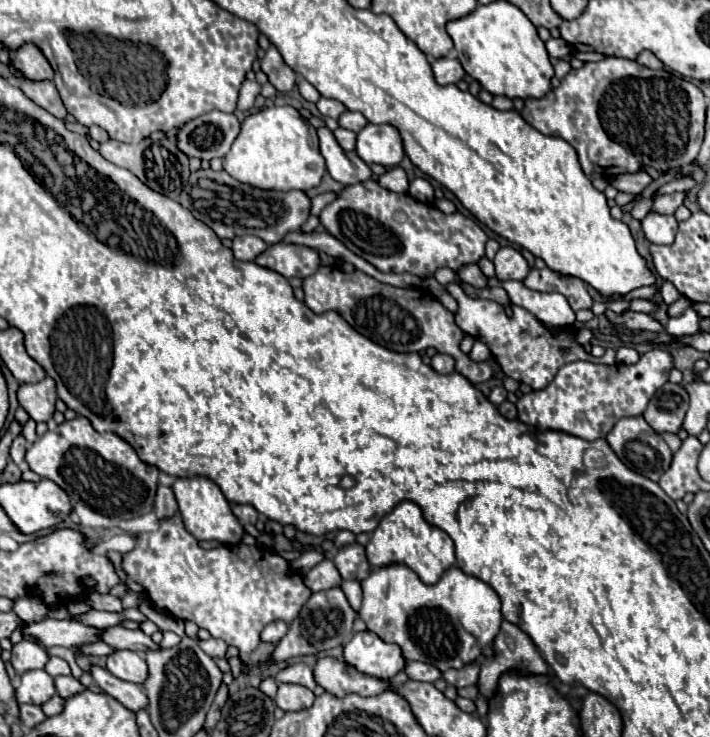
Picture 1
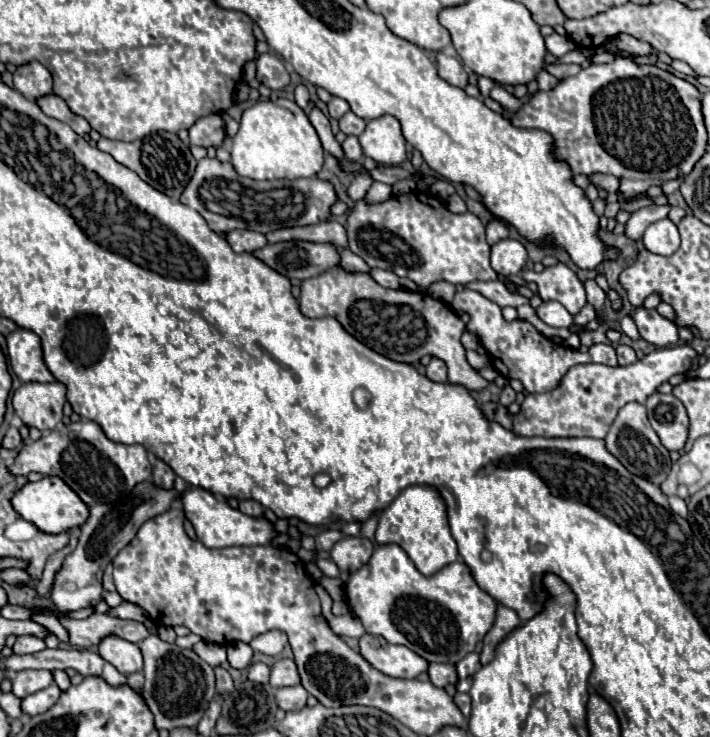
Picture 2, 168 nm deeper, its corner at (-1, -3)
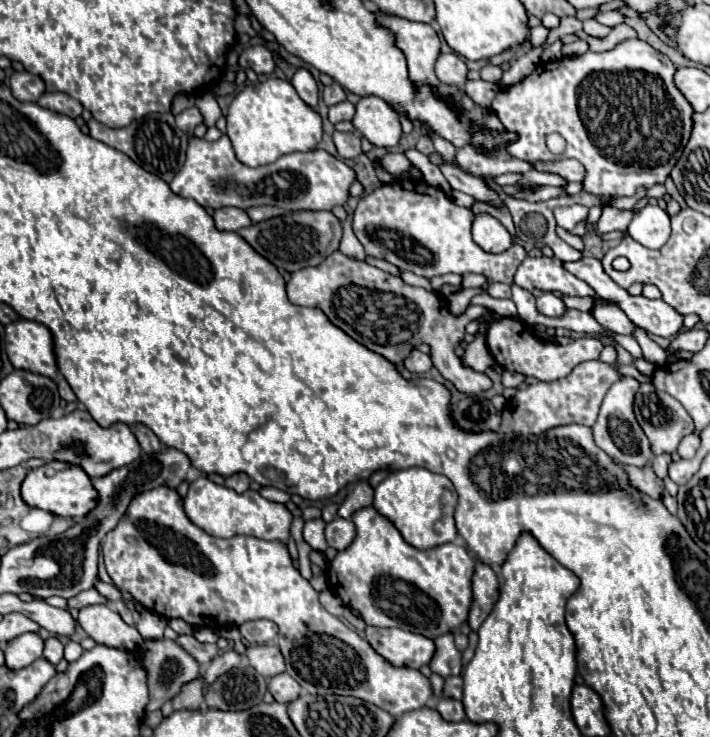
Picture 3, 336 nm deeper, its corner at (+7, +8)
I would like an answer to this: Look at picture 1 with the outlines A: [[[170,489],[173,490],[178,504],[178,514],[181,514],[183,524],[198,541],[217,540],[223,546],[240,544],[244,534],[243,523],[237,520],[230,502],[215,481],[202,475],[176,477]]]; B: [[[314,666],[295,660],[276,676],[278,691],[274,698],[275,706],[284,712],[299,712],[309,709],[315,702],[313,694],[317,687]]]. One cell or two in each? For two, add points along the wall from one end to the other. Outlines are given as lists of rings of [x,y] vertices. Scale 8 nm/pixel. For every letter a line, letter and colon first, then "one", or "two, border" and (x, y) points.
A: one
B: two, border (278, 682), (302, 684), (312, 691)

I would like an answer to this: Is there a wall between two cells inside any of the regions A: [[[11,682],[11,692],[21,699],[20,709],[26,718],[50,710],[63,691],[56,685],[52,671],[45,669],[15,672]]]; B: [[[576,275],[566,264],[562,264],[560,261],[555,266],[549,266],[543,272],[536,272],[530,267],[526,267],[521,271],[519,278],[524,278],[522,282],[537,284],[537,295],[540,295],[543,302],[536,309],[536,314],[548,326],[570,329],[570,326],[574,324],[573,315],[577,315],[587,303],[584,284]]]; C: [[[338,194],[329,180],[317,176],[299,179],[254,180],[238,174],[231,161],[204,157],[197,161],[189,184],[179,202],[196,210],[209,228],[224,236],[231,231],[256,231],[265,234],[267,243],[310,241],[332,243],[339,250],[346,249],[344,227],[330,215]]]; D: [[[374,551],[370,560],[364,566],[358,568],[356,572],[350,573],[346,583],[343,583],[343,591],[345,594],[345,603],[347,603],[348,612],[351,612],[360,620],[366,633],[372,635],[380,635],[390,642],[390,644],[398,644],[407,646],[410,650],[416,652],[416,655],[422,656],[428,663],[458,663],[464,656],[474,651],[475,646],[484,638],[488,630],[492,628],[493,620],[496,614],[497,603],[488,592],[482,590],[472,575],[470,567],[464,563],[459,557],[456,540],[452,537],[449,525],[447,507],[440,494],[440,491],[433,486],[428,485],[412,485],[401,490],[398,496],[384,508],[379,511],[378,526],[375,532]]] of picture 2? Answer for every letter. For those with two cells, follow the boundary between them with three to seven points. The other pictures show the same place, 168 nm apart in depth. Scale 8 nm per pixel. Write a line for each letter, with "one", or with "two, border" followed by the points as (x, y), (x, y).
A: two, border (54, 683), (28, 693), (21, 699)
B: two, border (543, 301), (559, 301), (573, 314)
C: two, border (331, 218), (320, 220), (307, 226), (278, 227), (265, 235)
D: two, border (375, 544), (396, 543), (413, 565), (426, 575), (460, 558)

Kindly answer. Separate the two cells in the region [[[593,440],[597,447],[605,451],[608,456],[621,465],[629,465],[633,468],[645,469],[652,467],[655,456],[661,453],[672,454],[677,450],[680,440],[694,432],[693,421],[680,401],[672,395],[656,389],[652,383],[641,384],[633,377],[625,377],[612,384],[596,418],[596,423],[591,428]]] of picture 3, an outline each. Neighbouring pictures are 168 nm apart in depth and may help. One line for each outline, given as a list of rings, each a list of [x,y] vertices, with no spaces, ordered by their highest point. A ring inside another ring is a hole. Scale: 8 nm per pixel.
[[[625,376],[612,384],[608,393],[604,396],[604,400],[602,400],[596,423],[591,429],[596,446],[605,451],[614,461],[619,462],[621,465],[645,469],[652,467],[655,453],[652,451],[650,439],[640,427],[634,413],[635,395],[640,385],[641,383],[637,379]]]
[[[651,382],[641,384],[638,388],[634,400],[634,413],[640,427],[651,441],[652,451],[654,451],[655,456],[664,452],[672,454],[677,450],[680,440],[694,432],[693,421],[682,403],[666,391],[656,389]]]

